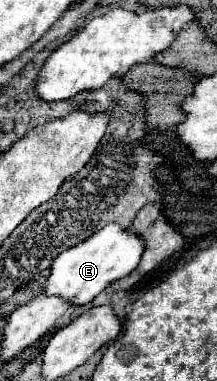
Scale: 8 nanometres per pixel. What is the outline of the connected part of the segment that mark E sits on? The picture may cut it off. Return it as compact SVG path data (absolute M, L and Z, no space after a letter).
M116 222L106 224L102 230L78 242L70 250L64 250L58 258L54 258L50 266L50 276L46 282L46 294L56 294L68 298L72 304L84 306L90 304L108 284L128 276L142 258L142 238L134 234L130 228L122 228Z

